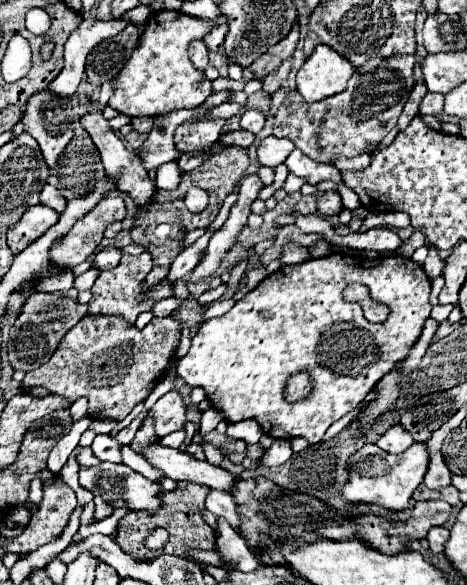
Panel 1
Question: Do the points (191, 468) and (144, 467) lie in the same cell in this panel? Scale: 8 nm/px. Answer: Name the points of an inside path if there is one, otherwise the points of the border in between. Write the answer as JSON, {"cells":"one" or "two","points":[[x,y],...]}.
{"cells":"two","points":[[142,454],[152,465],[163,471],[166,478]]}

